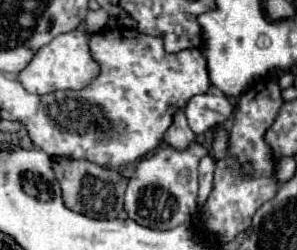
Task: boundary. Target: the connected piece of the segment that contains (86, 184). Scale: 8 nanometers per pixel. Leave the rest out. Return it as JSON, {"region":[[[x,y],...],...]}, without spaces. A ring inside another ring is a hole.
{"region":[[[53,157],[53,171],[63,189],[63,201],[71,211],[83,213],[93,219],[115,219],[123,211],[127,179],[121,177],[117,171],[99,167],[91,161],[65,159],[65,157]]]}

